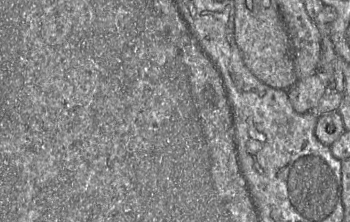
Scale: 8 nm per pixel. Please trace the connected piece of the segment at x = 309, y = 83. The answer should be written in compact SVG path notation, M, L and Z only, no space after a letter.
M316 72L298 80L287 92L293 109L302 114L311 112L329 89L331 89L330 84Z

